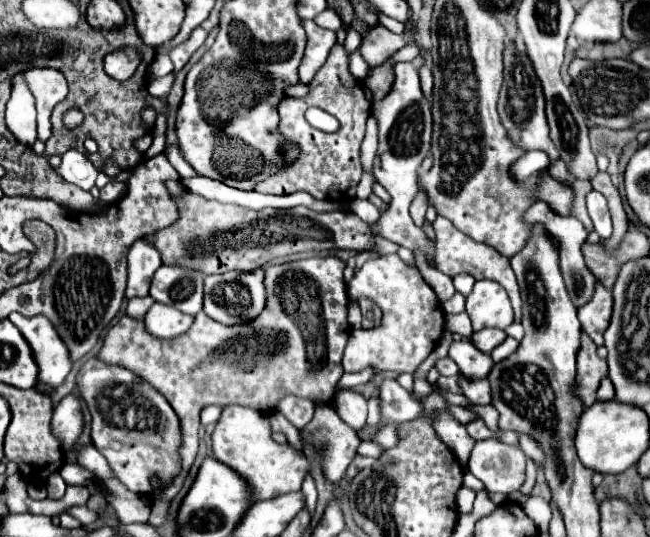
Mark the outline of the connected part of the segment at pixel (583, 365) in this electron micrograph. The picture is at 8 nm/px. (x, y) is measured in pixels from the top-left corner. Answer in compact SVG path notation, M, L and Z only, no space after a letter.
M581 331L581 349L577 351L577 379L571 391L583 401L585 407L595 403L595 393L603 377L607 377L607 361L597 355L597 345L593 345L593 341L585 337L585 331Z

